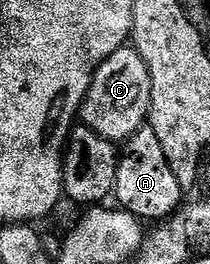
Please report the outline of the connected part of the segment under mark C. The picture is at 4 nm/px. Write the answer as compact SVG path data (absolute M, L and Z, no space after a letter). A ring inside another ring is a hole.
M122 48L114 52L96 69L92 78L90 106L92 102L93 134L100 135L105 142L127 143L139 133L149 121L152 112L152 76L148 72L145 55L135 48Z

